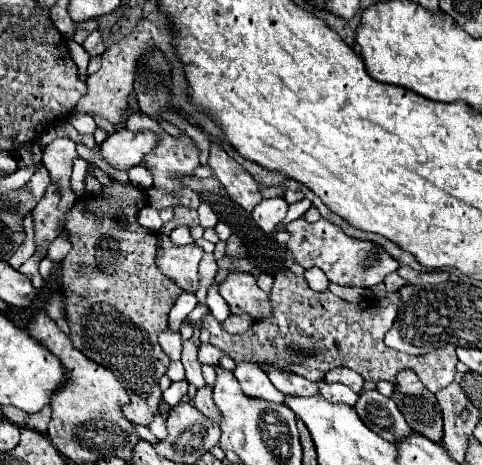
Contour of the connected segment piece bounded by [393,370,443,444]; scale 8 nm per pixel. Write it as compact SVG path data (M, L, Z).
M403 370L397 376L393 400L407 418L407 424L427 436L431 442L441 444L443 440L443 418L441 408L433 392L429 392L413 370Z

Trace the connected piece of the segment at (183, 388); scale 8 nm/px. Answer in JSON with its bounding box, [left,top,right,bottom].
[163,380,189,406]

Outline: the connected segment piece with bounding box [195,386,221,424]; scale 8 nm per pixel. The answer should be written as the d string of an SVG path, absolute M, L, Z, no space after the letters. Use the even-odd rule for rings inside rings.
M209 386L197 390L197 396L195 396L195 408L201 410L201 412L203 412L209 420L213 420L215 424L221 424L221 412L217 412L217 406L213 404L211 388L209 388Z

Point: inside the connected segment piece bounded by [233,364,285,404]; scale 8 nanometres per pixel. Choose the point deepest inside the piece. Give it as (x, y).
(254, 382)

